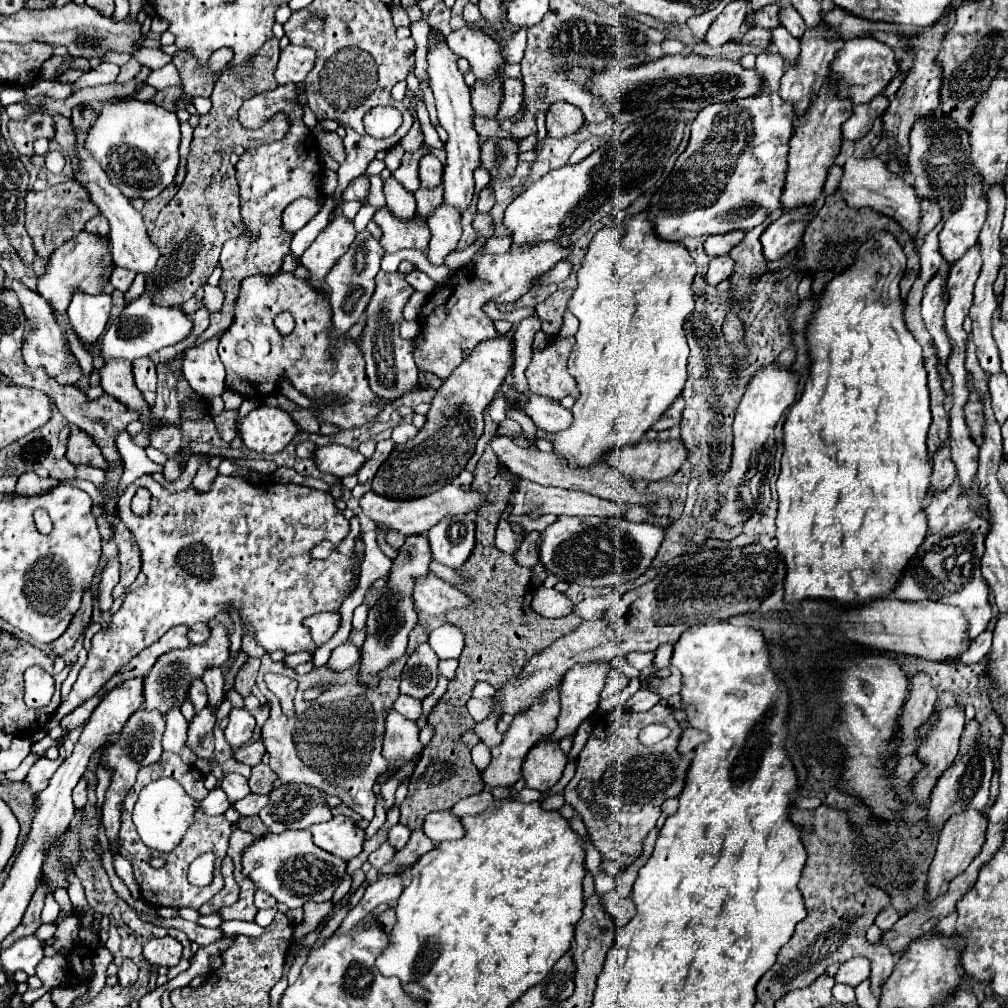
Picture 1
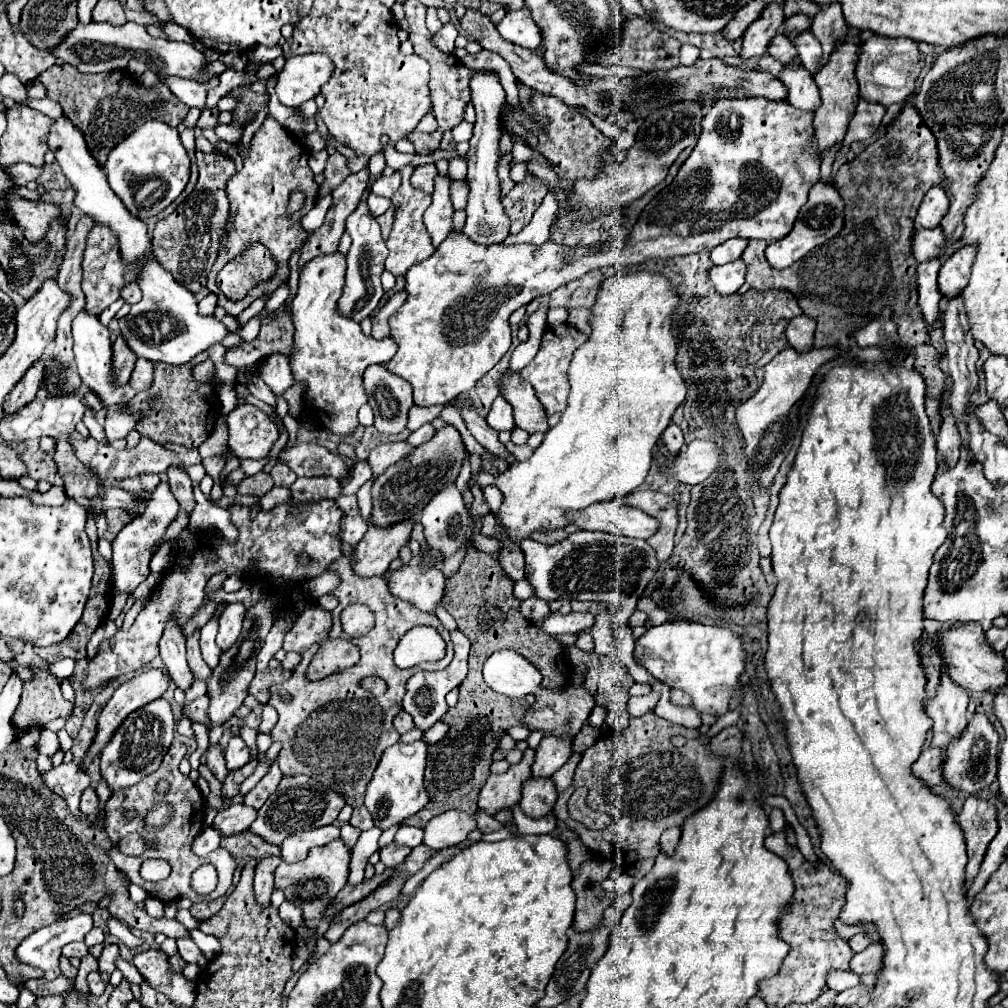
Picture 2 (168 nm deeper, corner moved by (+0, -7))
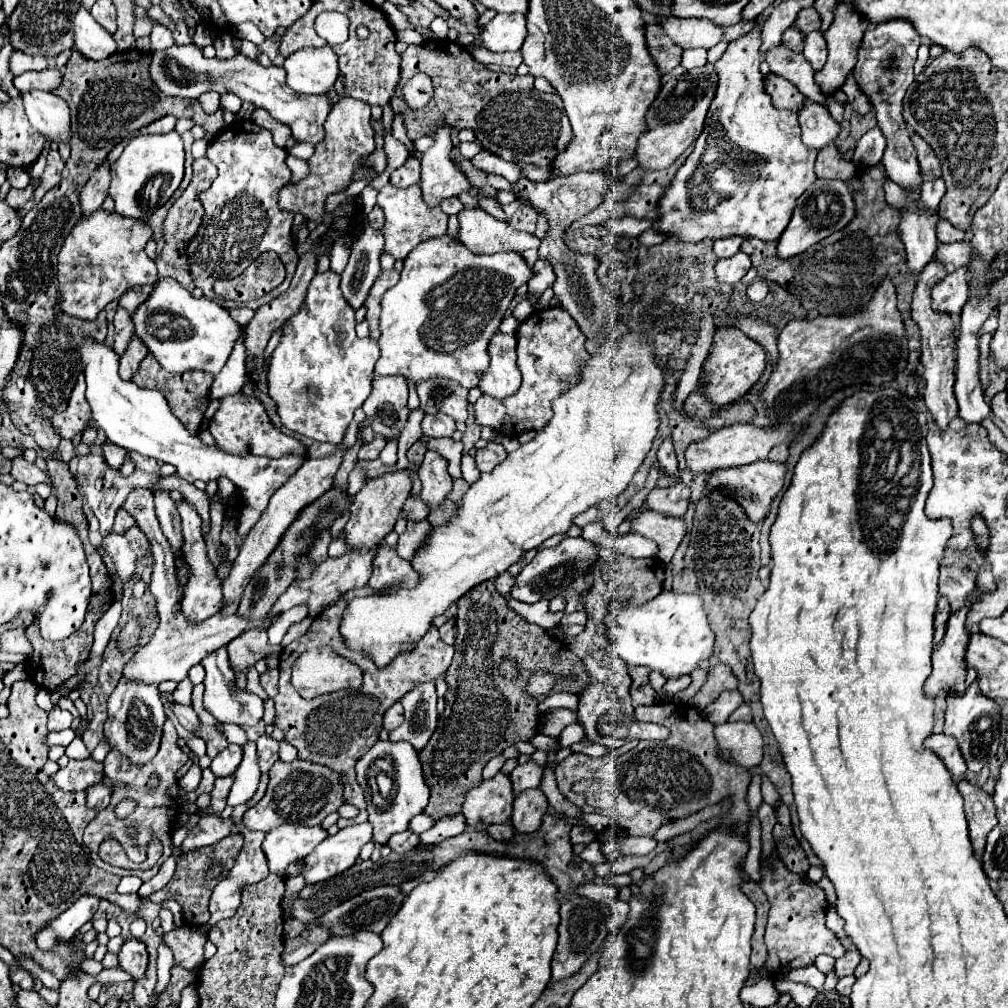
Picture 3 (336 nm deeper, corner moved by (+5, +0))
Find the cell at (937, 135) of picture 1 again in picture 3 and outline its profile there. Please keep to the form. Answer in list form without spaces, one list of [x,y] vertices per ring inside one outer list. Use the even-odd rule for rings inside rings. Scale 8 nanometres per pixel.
[[[959,267],[957,271],[949,273],[941,281],[937,281],[931,295],[933,295],[933,309],[945,311],[951,315],[959,315],[963,305],[969,299],[967,267]]]

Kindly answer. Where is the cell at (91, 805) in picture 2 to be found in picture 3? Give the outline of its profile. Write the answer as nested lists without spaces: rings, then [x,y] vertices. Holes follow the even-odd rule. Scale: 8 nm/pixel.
[[[97,783],[97,785],[91,785],[85,789],[87,793],[87,807],[89,809],[95,809],[95,811],[101,811],[107,807],[109,803],[109,795],[111,795],[111,789],[103,783]]]

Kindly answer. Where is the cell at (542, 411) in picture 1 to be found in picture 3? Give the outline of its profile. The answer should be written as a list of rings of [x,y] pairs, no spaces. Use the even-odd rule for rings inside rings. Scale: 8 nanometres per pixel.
[[[497,333],[489,345],[491,365],[487,373],[483,373],[479,381],[479,389],[495,399],[511,397],[519,391],[521,373],[517,369],[517,353],[515,353],[517,339],[515,335]]]

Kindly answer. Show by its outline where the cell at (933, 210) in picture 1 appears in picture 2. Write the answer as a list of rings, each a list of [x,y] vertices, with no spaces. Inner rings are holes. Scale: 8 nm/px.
[[[934,186],[930,188],[926,194],[924,194],[924,200],[918,208],[918,214],[916,214],[916,222],[918,226],[922,228],[932,228],[932,226],[940,226],[940,220],[942,216],[948,212],[948,196],[944,192],[942,186]]]

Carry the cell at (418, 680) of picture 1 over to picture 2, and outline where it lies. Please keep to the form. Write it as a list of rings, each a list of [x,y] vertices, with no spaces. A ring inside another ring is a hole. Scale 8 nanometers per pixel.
[[[454,630],[450,632],[450,638],[452,638],[452,644],[454,644],[454,658],[452,662],[448,664],[446,670],[442,672],[416,672],[410,680],[408,680],[408,688],[406,688],[406,696],[404,696],[404,704],[402,708],[412,714],[414,718],[414,726],[424,734],[428,728],[432,728],[438,720],[442,720],[442,716],[448,712],[448,704],[444,700],[444,696],[456,688],[464,678],[466,678],[466,672],[468,672],[468,650],[470,650],[470,642],[468,638]]]

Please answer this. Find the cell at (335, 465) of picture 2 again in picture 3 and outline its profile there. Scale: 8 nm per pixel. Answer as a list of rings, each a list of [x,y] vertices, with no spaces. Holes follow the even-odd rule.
[[[235,393],[235,395],[221,399],[221,407],[213,415],[213,419],[209,423],[209,431],[213,433],[217,447],[221,447],[223,451],[227,451],[231,455],[243,455],[243,457],[249,455],[249,453],[267,455],[267,457],[299,455],[299,457],[307,459],[307,447],[301,441],[297,441],[295,437],[285,435],[279,429],[275,429],[271,425],[265,407],[255,397],[249,397],[245,393]],[[247,443],[249,443],[251,451],[247,449]]]

